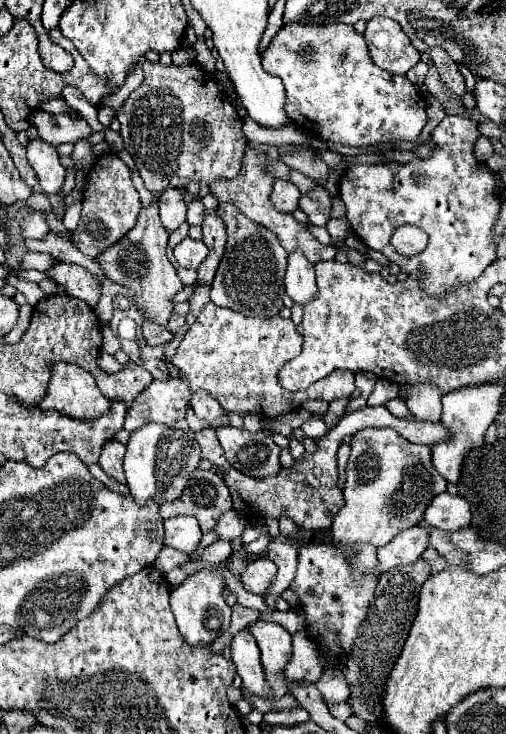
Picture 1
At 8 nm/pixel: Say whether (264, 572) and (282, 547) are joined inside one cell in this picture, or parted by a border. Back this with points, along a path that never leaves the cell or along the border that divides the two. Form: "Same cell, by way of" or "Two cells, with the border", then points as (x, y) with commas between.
Two cells, with the border (264, 596), (268, 592), (277, 573), (274, 561), (267, 556)

